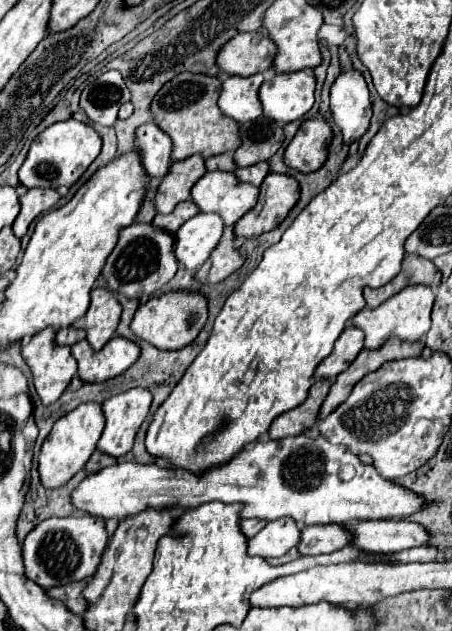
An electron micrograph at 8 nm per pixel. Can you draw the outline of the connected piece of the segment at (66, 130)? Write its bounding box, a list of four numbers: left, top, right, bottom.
[19,119,101,189]

